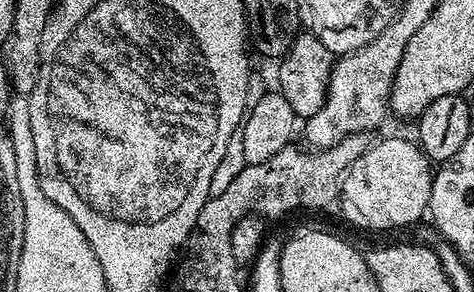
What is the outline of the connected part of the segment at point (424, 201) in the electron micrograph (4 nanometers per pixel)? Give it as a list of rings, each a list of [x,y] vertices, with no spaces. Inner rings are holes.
[[[401,136],[378,139],[345,173],[341,180],[339,209],[355,227],[408,229],[426,215],[434,169],[429,157],[410,140]]]

